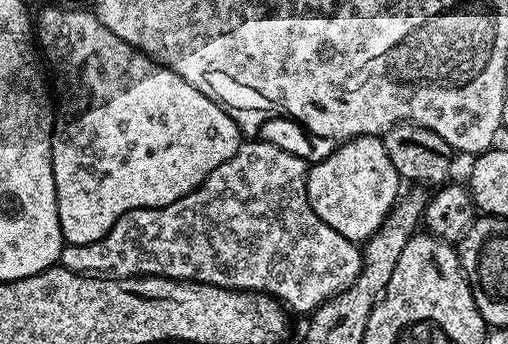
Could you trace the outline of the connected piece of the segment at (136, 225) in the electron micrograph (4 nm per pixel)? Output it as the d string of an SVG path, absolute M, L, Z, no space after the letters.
M244 141L241 142L238 153L230 157L230 161L222 161L218 169L206 177L206 181L197 191L191 191L186 197L174 201L165 207L147 207L126 213L110 230L98 241L87 243L86 245L67 244L60 254L59 266L77 271L79 275L94 275L97 277L115 277L117 279L129 279L135 275L161 275L167 279L183 279L193 283L209 283L215 287L225 287L235 291L263 291L266 295L279 300L289 307L291 312L311 314L333 295L340 295L358 277L361 267L364 264L363 252L361 248L351 239L348 239L336 230L330 228L316 216L314 209L308 200L308 190L306 181L308 180L309 164L303 159L299 159L294 153L286 153L278 145L267 141Z

